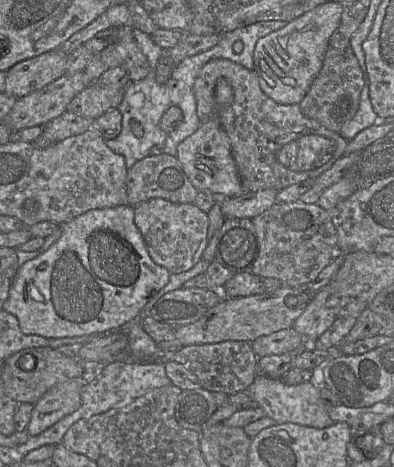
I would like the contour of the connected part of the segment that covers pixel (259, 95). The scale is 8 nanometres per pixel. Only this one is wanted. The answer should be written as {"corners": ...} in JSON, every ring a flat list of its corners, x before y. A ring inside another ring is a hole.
{"corners":[[218,58,204,65,195,81,194,93,200,120,207,121,216,116,228,135,244,192,266,189,278,192,292,184,315,178,329,169,346,153,348,140,340,133,329,130,318,121,304,115,298,104,275,102,262,91,255,70,249,70,231,60],[221,79,226,79,234,92,233,102,226,107,218,107,216,103,216,86]]}

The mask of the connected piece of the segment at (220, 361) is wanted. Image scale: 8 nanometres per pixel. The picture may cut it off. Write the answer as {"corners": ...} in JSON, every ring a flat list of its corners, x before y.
{"corners":[[224,341,213,344,198,344,180,347,174,352,165,352,165,361,183,365,195,375,202,389,230,396,246,392,259,373,258,356,247,341]]}

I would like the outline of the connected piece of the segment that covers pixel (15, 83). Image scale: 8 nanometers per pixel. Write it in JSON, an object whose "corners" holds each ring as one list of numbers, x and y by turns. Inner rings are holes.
{"corners":[[50,51,16,63,6,71,4,92,15,98,40,90,67,71,67,55]]}

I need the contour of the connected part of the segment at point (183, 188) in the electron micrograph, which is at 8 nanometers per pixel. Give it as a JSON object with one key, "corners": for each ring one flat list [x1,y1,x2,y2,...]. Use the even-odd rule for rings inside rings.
{"corners":[[163,153,146,156,128,169,126,191,128,204,136,206,153,198,162,198,179,204,194,203,199,190,191,183,178,159]]}

